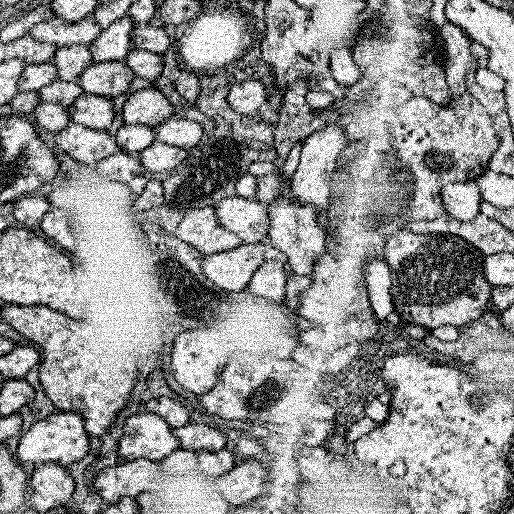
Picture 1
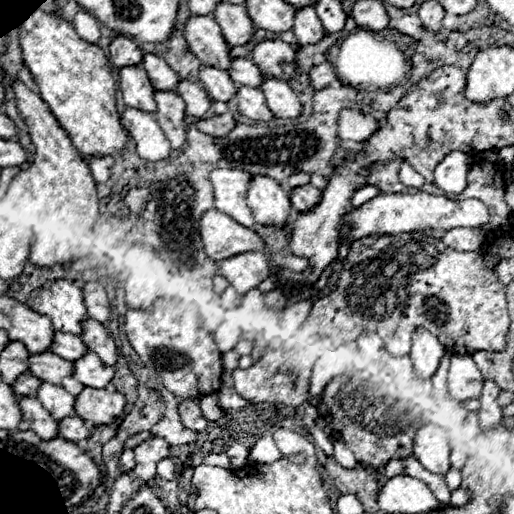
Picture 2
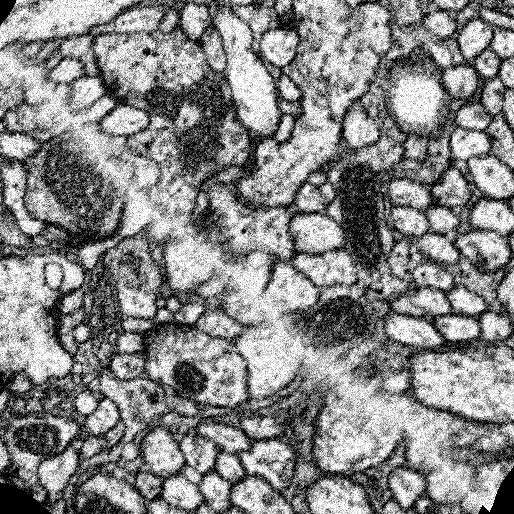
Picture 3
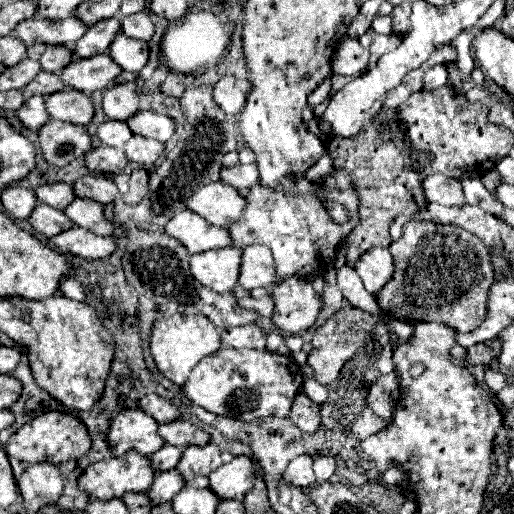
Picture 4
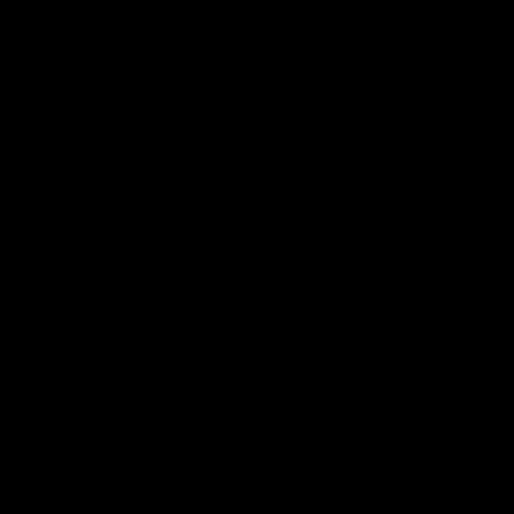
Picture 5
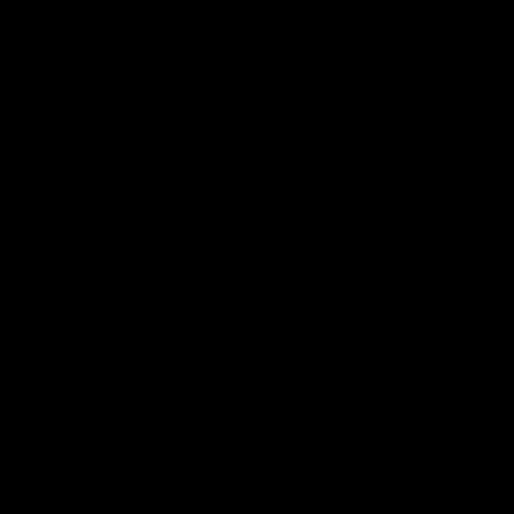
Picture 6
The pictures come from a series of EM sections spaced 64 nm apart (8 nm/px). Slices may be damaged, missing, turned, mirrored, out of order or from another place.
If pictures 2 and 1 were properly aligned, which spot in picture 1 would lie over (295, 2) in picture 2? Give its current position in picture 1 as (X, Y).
(112, 54)

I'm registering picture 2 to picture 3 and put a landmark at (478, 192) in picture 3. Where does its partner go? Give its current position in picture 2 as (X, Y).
(255, 26)

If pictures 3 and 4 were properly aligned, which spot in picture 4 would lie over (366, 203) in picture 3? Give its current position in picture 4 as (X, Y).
(196, 154)

